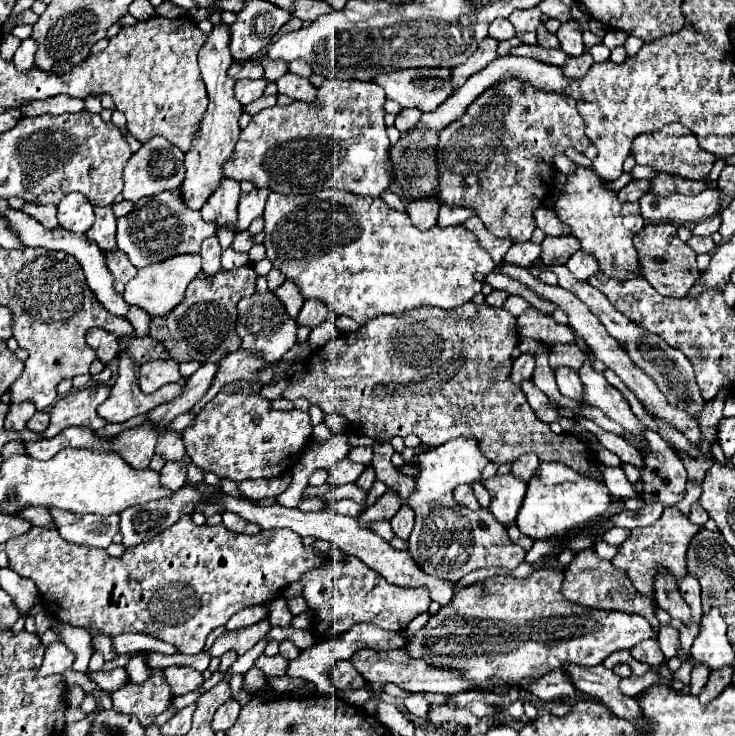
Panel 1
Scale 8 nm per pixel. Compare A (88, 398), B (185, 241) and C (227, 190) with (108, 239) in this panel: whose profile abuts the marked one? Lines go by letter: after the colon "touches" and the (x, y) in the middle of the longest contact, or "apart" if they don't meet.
A: apart
B: touches (115, 232)
C: apart

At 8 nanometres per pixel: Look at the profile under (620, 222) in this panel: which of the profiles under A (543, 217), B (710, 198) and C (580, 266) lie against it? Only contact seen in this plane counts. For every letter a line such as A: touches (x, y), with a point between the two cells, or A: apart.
A: touches (563, 221)
B: touches (640, 212)
C: touches (591, 256)

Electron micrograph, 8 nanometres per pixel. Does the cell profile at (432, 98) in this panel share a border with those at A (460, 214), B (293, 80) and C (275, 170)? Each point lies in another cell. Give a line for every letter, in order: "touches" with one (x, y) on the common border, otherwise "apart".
A: apart
B: apart
C: touches (382, 88)

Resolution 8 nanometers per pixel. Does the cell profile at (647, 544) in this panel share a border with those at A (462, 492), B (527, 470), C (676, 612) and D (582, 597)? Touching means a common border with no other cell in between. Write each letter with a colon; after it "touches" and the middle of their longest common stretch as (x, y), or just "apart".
A: apart
B: apart
C: touches (654, 584)
D: touches (626, 575)

